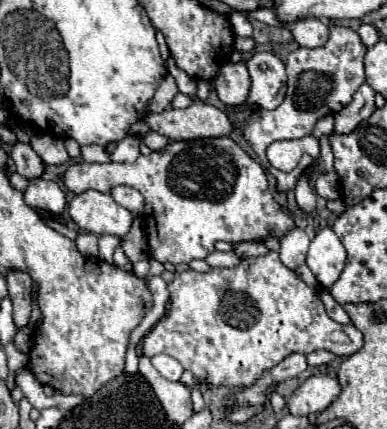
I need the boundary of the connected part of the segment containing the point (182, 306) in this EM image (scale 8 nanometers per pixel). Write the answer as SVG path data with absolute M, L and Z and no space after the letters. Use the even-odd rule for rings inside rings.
M268 252L266 256L258 258L244 258L236 268L214 268L206 274L186 270L176 272L174 282L168 284L170 290L170 310L168 314L144 336L142 352L144 356L152 358L156 354L168 354L176 358L186 370L190 370L196 378L204 378L210 386L232 386L244 388L254 384L260 374L286 356L300 352L310 354L314 350L328 350L336 356L350 356L358 352L364 344L360 330L354 324L338 324L334 322L318 298L318 292L306 286L296 272L286 268L280 262L278 252ZM342 328L350 336L350 344L334 344L330 334Z

